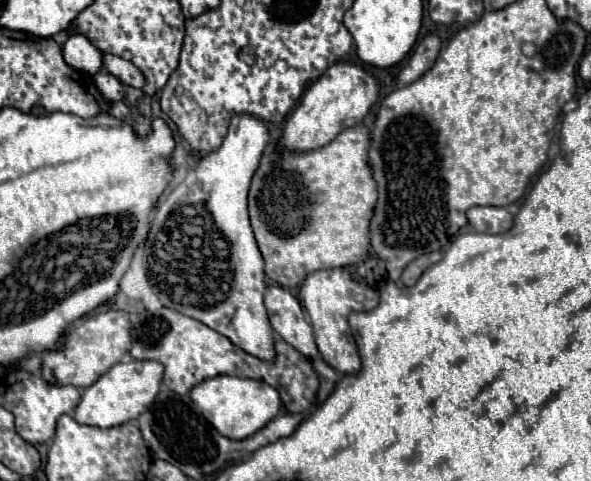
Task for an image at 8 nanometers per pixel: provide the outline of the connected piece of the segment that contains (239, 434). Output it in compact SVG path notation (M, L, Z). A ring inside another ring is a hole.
M216 376L204 380L190 390L190 398L210 424L222 436L232 440L244 440L252 436L262 426L266 426L280 410L280 396L270 384L262 380L250 380L238 376Z

